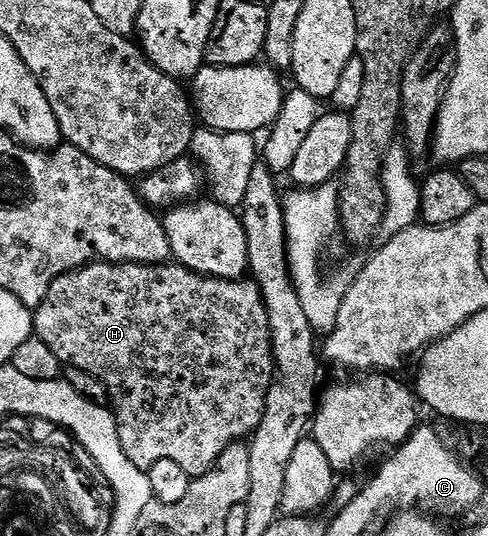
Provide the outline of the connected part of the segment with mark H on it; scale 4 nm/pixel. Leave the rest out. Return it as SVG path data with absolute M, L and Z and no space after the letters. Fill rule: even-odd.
M95 260L90 265L70 271L50 283L46 299L42 299L42 303L34 310L34 333L42 339L42 343L46 343L46 347L50 347L50 351L54 351L54 355L58 355L61 366L86 371L86 375L94 375L94 379L106 387L122 451L126 451L126 459L130 459L134 467L146 471L158 463L158 459L170 459L180 464L182 471L194 479L215 469L216 460L226 451L226 447L243 442L255 433L264 414L266 395L276 372L276 361L272 357L270 315L255 281L208 277L177 263L129 265Z

